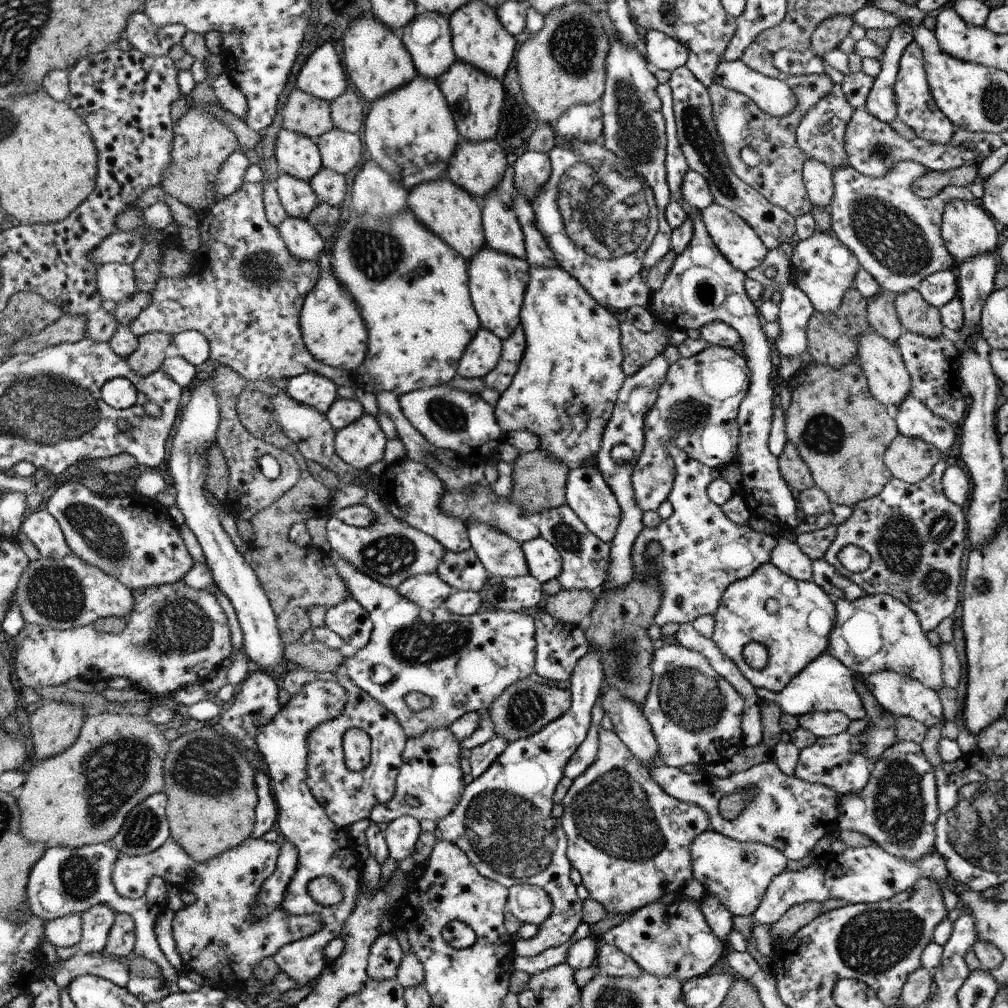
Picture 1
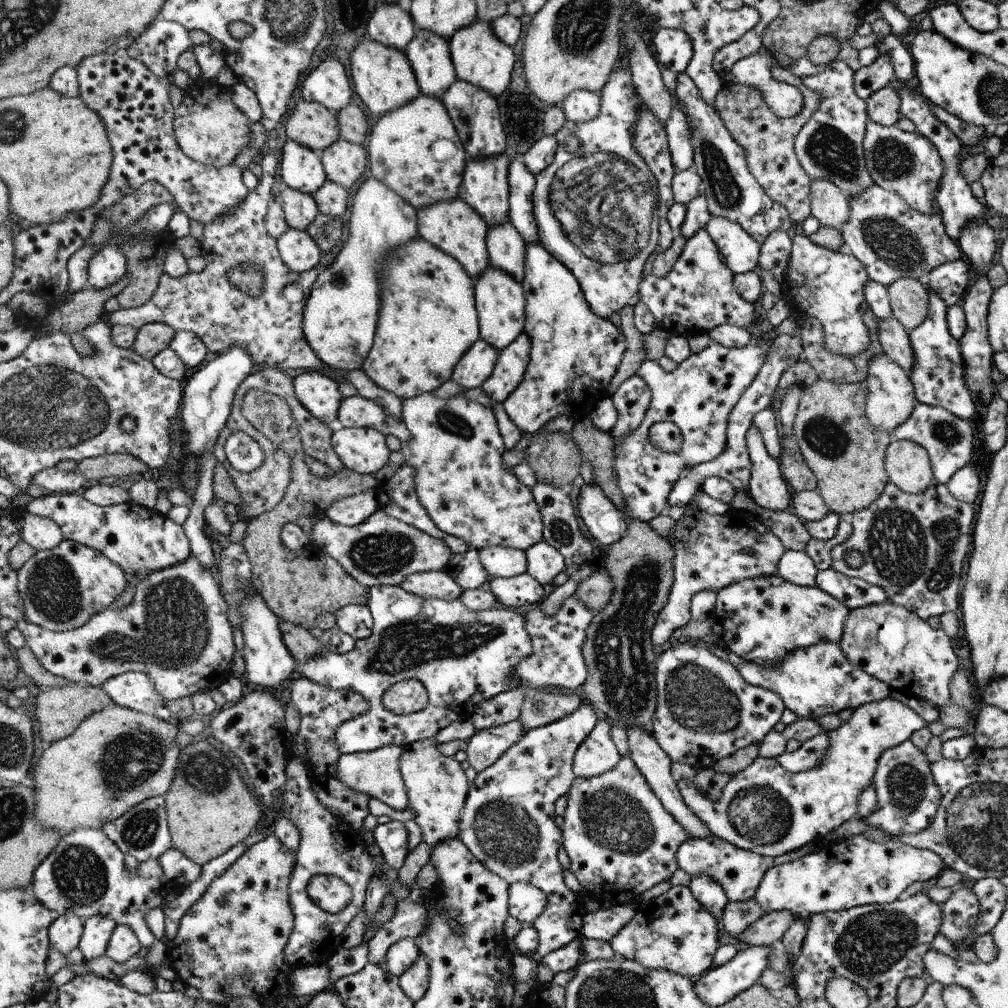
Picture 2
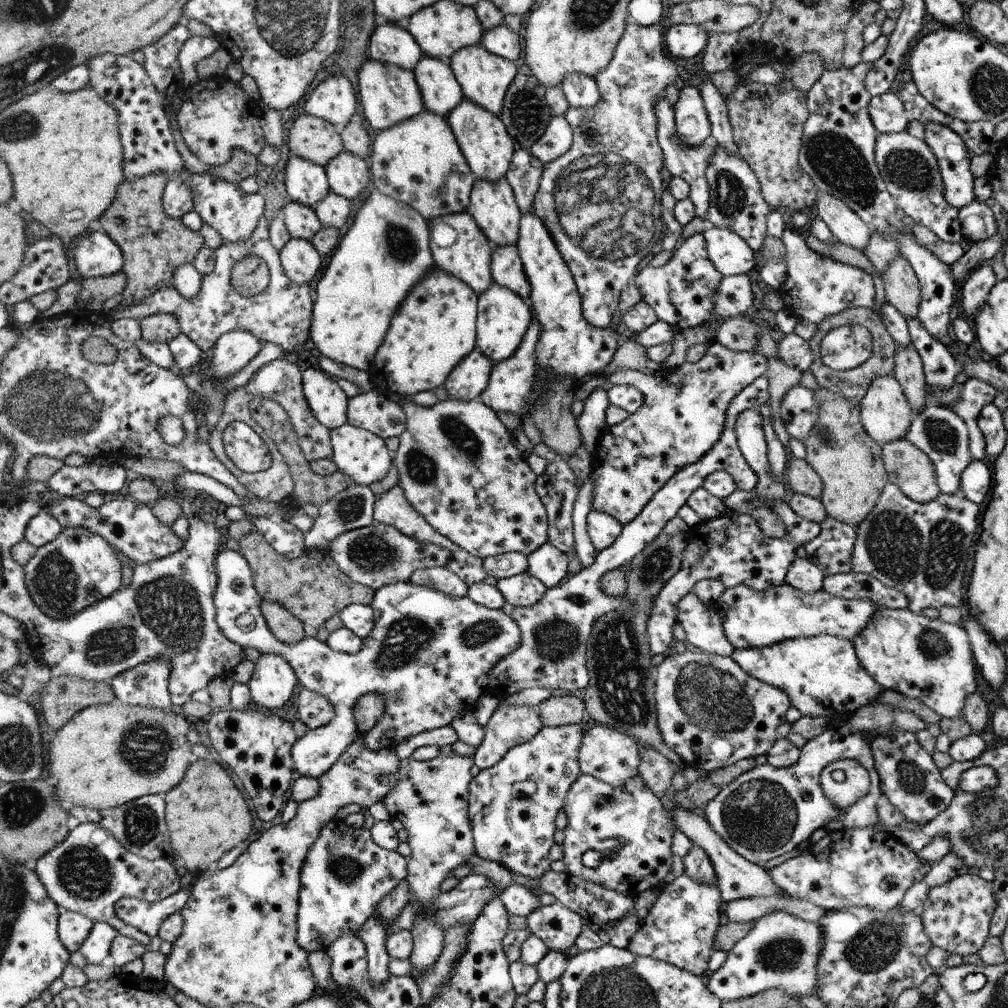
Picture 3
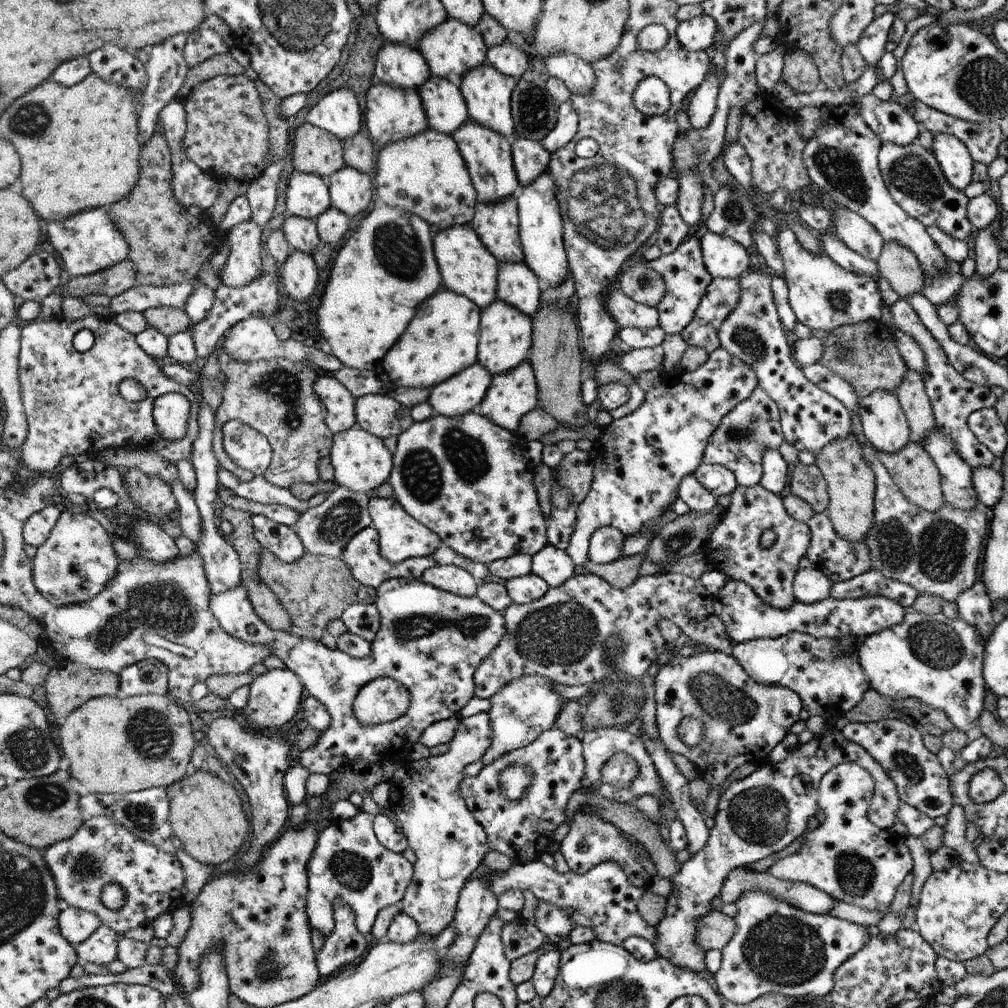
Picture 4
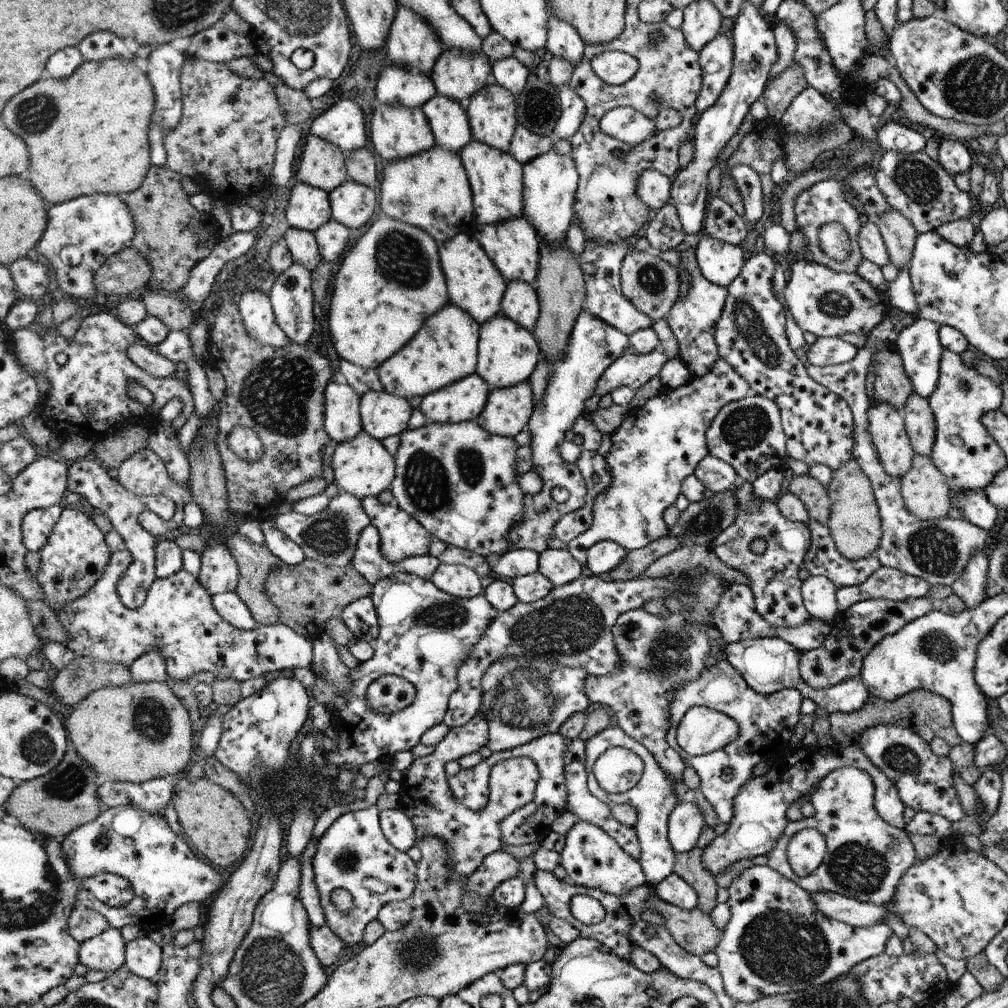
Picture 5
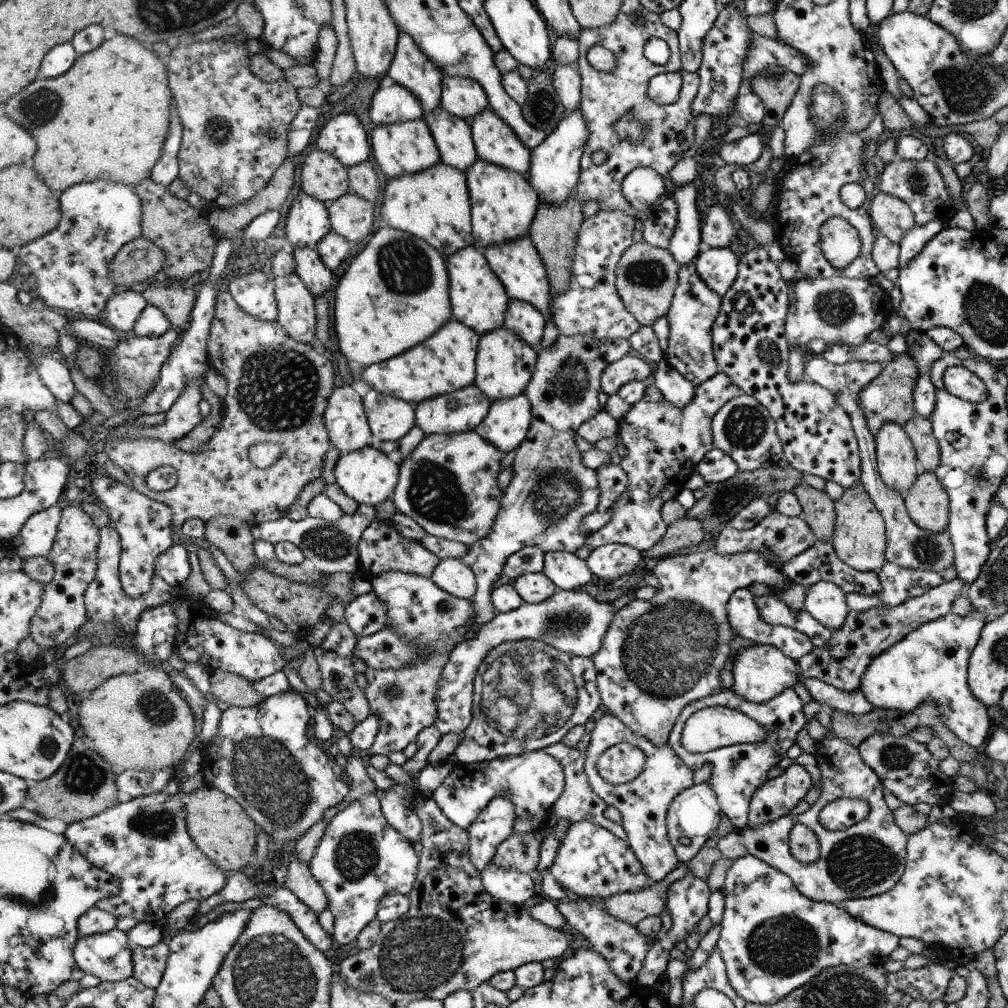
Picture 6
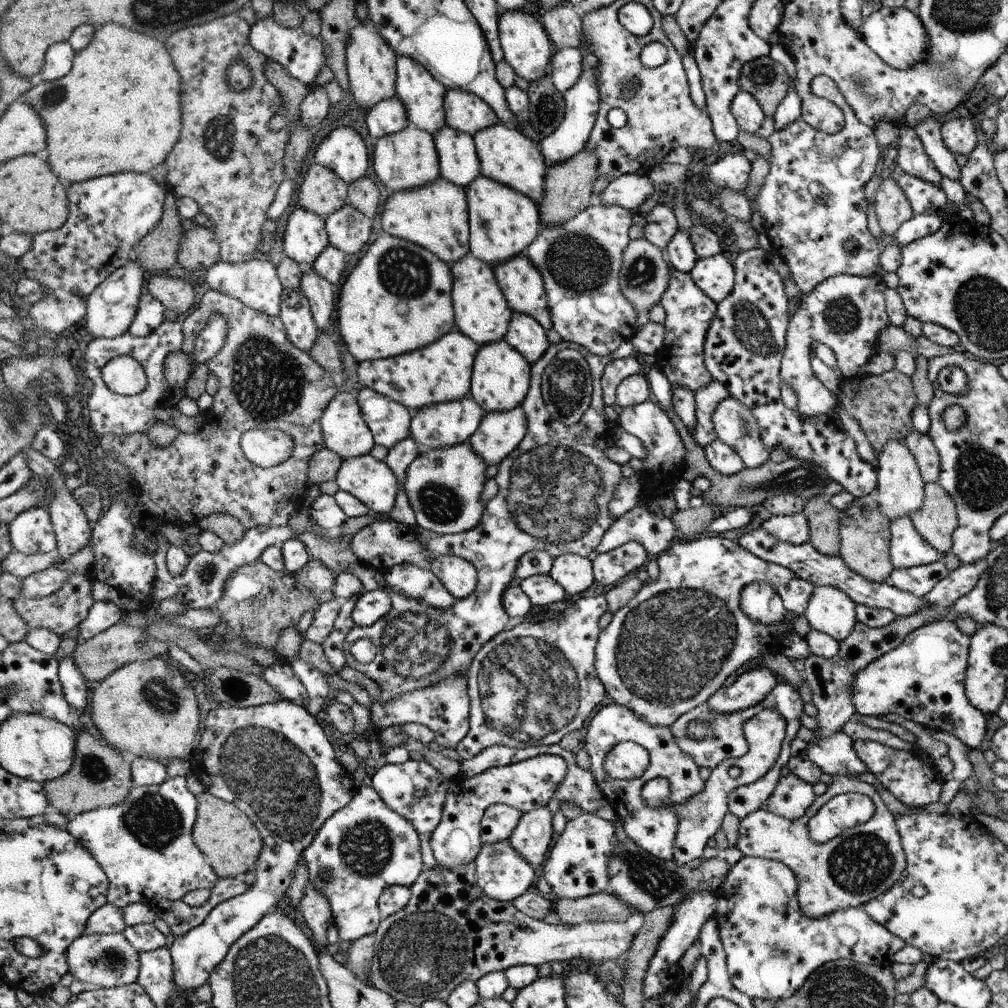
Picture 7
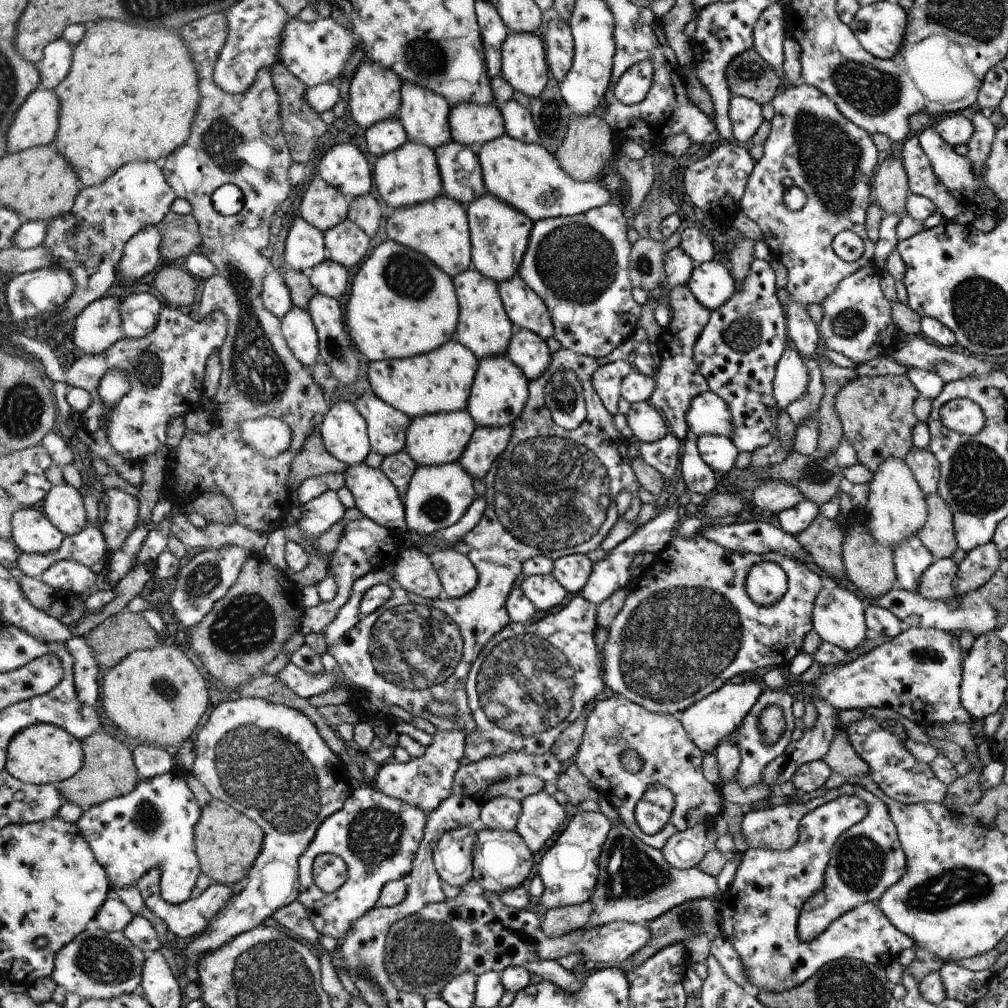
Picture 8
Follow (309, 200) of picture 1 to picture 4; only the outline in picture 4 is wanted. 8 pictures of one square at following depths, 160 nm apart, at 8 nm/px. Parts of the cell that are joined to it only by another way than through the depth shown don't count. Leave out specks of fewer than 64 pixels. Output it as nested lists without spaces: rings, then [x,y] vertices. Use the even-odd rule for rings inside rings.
[[[289,214],[282,227],[286,240],[296,251],[311,255],[322,242],[314,220]]]

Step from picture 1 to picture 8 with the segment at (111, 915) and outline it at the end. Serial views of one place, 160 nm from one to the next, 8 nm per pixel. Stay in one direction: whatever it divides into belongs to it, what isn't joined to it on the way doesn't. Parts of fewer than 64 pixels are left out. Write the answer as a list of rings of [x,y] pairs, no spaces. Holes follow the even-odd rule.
[[[94,919],[86,932],[59,952],[52,977],[59,986],[66,988],[68,992],[80,993],[86,1001],[114,999],[140,991],[146,955],[123,932],[108,932]]]

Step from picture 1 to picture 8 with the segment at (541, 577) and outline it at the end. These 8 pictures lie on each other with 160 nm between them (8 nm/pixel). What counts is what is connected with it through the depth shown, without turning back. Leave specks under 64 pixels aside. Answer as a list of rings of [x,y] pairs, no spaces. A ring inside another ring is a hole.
[[[574,553],[564,555],[553,561],[551,575],[555,576],[556,580],[559,580],[559,583],[567,589],[567,592],[580,594],[593,570],[594,563],[588,555]]]

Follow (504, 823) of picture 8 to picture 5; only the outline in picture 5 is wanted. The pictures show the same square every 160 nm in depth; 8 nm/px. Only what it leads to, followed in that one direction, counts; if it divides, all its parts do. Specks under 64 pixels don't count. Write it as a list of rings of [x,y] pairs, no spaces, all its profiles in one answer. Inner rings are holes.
[[[478,712],[470,722],[465,725],[454,727],[450,732],[436,745],[436,750],[431,755],[416,758],[412,766],[408,769],[407,775],[399,781],[401,789],[399,793],[400,807],[410,820],[412,820],[418,838],[416,844],[424,836],[439,837],[447,841],[447,848],[450,849],[451,868],[455,870],[458,877],[468,878],[486,861],[488,855],[500,851],[502,847],[502,837],[499,828],[499,822],[509,814],[512,814],[516,808],[522,808],[528,802],[532,802],[537,789],[537,782],[540,773],[537,764],[528,757],[510,757],[502,762],[496,763],[494,770],[490,774],[490,802],[484,807],[483,811],[473,811],[464,806],[455,799],[451,791],[450,781],[446,778],[445,766],[449,760],[458,760],[463,756],[478,752],[488,744],[490,739],[490,722],[487,717]]]

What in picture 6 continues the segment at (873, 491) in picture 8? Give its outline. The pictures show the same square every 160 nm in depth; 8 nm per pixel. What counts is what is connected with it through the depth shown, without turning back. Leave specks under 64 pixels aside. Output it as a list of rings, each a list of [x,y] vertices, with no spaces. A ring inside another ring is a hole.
[[[898,423],[882,426],[875,435],[880,476],[904,497],[918,480],[921,470],[914,442]]]

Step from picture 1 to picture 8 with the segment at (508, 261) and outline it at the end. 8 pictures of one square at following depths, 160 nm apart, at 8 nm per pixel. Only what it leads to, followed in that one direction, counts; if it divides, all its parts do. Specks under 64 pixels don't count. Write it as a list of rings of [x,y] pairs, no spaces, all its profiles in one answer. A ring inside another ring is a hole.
[[[507,354],[487,356],[482,357],[478,362],[478,370],[474,375],[466,410],[474,417],[478,427],[503,427],[519,418],[524,407],[527,406],[528,398],[530,398],[530,381],[523,369],[515,361],[510,360]]]

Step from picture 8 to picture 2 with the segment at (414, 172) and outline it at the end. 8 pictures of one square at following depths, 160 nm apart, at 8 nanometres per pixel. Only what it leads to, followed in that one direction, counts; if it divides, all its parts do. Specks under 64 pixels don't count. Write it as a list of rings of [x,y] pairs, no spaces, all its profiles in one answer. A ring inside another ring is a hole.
[[[369,36],[362,37],[358,46],[354,47],[350,56],[350,68],[352,80],[356,83],[356,92],[372,116],[399,109],[422,94],[407,53],[372,40]]]

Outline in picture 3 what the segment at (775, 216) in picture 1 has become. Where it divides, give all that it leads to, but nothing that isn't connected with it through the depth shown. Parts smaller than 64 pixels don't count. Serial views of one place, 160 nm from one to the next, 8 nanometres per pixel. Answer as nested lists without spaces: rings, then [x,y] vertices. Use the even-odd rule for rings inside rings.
[[[717,142],[706,169],[706,176],[709,184],[707,224],[729,228],[739,233],[758,255],[758,250],[762,248],[766,238],[766,218],[770,212],[776,211],[774,207],[770,208],[764,202],[759,177],[755,175],[747,160],[744,160],[741,155],[729,153],[727,149],[718,146]]]

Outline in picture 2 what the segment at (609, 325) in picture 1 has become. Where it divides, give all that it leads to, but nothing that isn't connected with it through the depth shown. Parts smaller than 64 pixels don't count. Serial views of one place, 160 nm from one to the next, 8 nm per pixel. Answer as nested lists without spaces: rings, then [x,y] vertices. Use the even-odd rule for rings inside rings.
[[[538,242],[527,244],[526,276],[521,284],[527,301],[524,332],[530,337],[531,351],[520,384],[502,406],[522,433],[535,434],[556,417],[568,417],[576,424],[587,415],[590,416],[594,404],[608,394],[611,380],[623,362],[627,340],[609,319],[599,317],[591,309],[575,275]]]

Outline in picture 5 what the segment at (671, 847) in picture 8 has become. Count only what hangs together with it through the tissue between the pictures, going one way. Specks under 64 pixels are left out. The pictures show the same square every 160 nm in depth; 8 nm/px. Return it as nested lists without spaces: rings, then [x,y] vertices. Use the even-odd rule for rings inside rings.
[[[695,706],[688,710],[678,726],[678,741],[680,746],[691,757],[697,757],[724,748],[739,735],[739,725],[725,713],[719,713],[708,707]],[[691,797],[679,801],[678,806],[671,812],[667,827],[667,836],[673,850],[676,853],[691,851],[704,826],[704,818]]]

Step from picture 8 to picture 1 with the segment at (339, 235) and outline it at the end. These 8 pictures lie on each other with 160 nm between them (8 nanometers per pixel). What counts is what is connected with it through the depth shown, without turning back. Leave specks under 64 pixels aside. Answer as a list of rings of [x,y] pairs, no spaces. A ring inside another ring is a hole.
[[[335,126],[320,135],[317,143],[322,153],[323,166],[343,175],[356,168],[362,158],[362,140],[358,135],[348,134]]]

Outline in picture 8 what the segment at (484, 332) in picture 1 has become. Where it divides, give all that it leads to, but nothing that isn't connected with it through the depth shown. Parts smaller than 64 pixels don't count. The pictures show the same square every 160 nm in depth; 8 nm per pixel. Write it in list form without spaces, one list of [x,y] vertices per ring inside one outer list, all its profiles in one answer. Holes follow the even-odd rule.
[[[466,409],[417,416],[407,432],[406,451],[418,465],[451,463],[462,458],[471,436],[478,430],[474,417]]]

